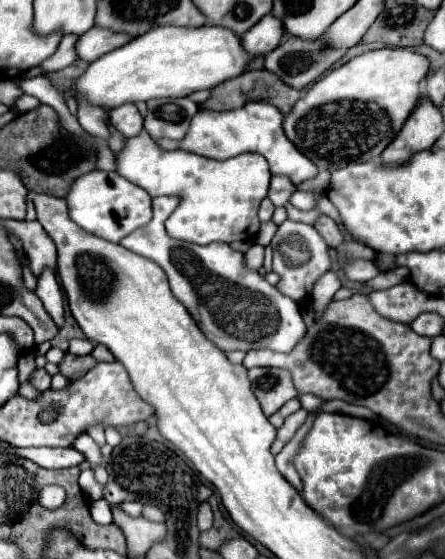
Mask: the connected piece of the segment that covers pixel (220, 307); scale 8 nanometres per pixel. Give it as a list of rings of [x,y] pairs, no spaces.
[[[179,196],[153,198],[153,220],[121,240],[127,250],[157,262],[167,278],[173,296],[195,318],[197,326],[219,350],[259,350],[269,348],[275,352],[291,352],[293,344],[305,336],[305,322],[299,306],[277,292],[275,286],[265,282],[259,272],[245,266],[245,254],[233,250],[225,242],[199,246],[193,242],[173,240],[165,232],[165,220],[177,208]]]

